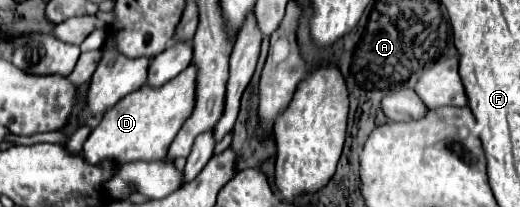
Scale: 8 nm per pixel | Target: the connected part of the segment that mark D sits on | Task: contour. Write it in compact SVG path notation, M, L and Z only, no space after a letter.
M191 63L183 73L179 73L165 85L143 85L123 97L103 115L101 123L91 131L89 139L83 145L85 159L93 165L105 159L113 159L115 163L125 165L131 161L157 161L165 157L171 141L195 109L195 83L197 67L195 63Z

